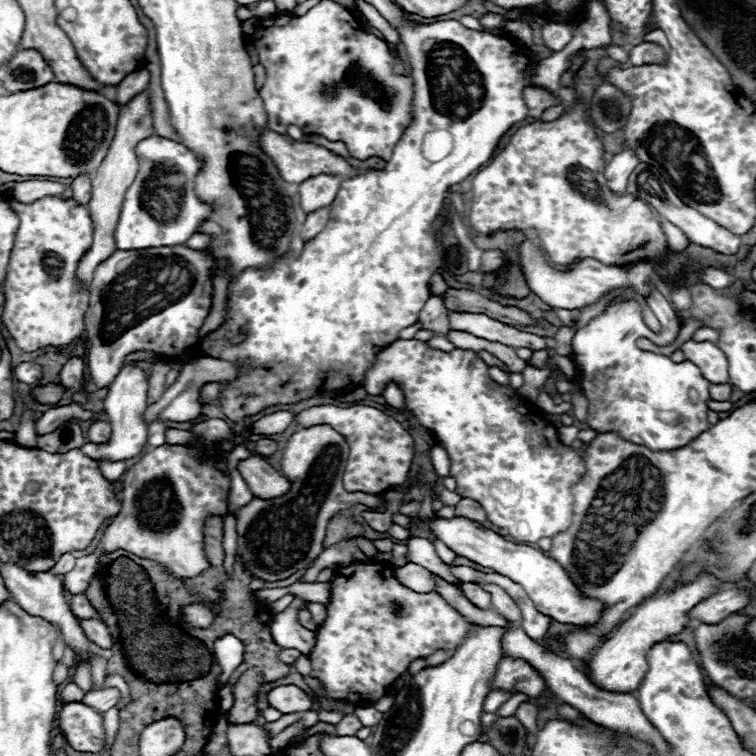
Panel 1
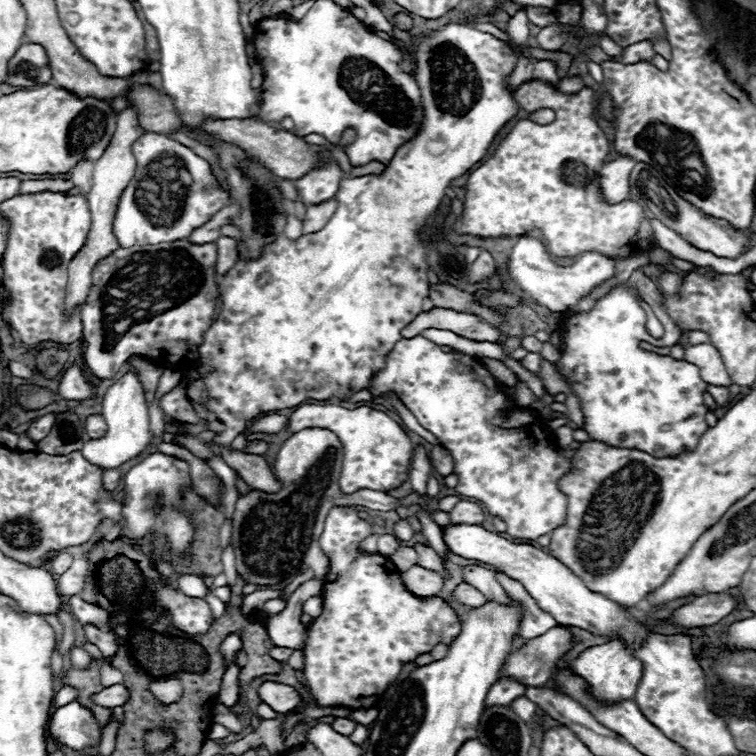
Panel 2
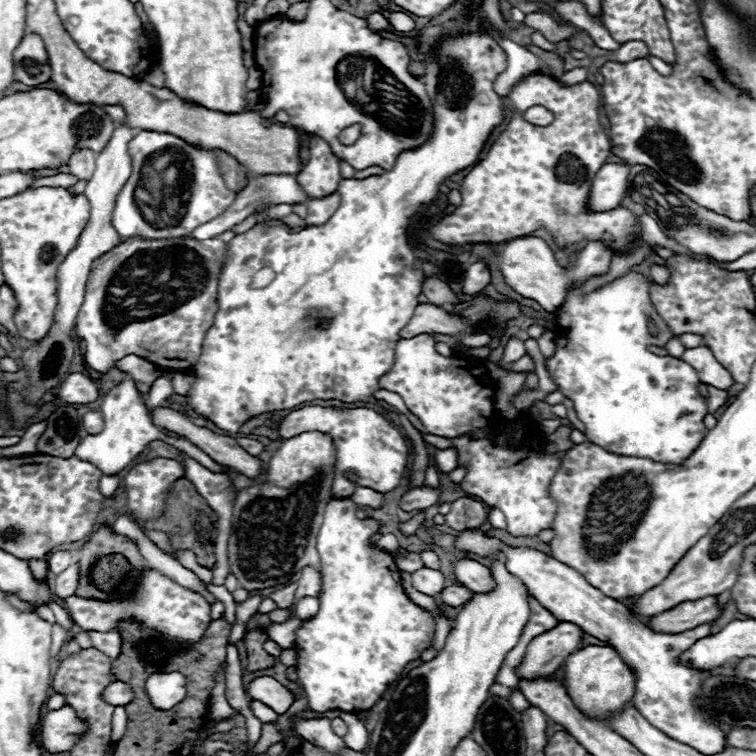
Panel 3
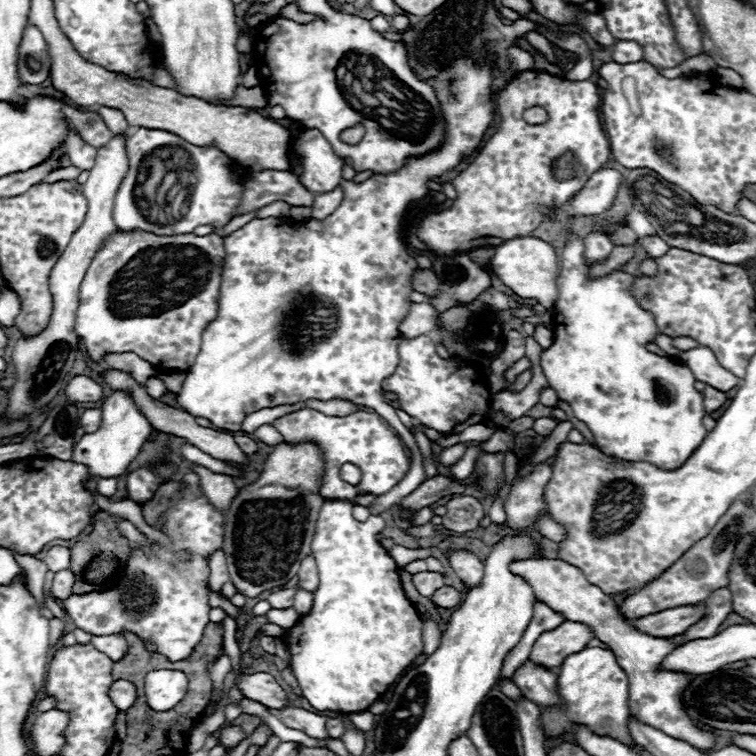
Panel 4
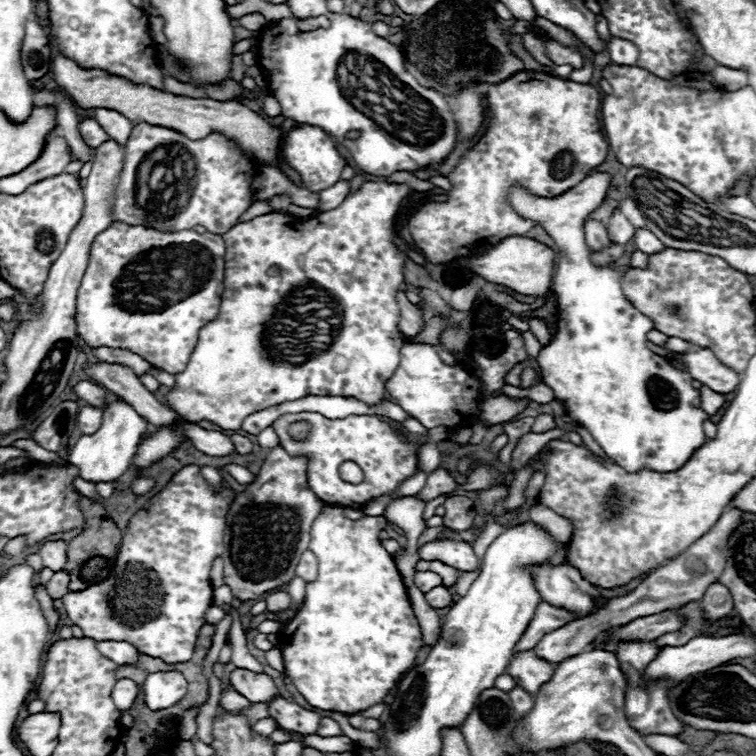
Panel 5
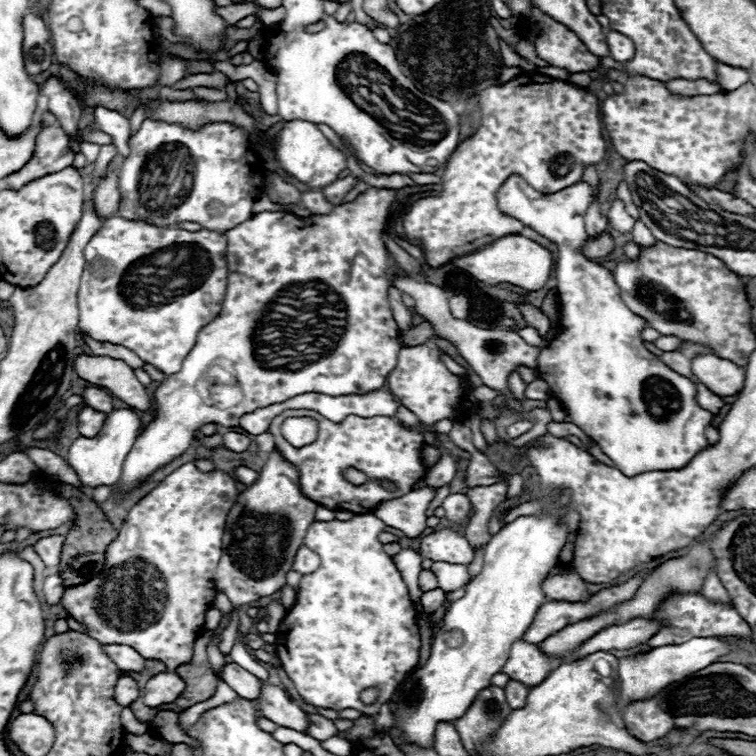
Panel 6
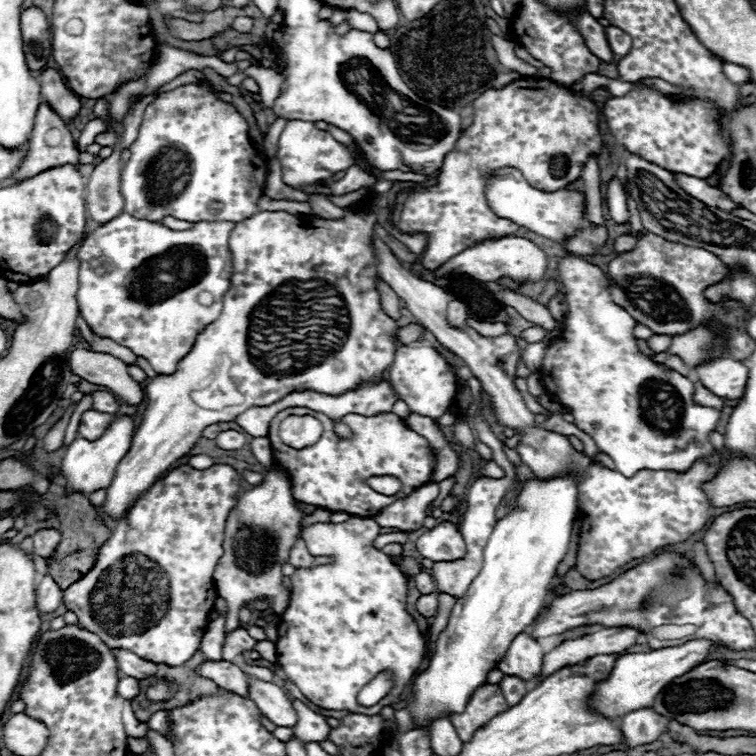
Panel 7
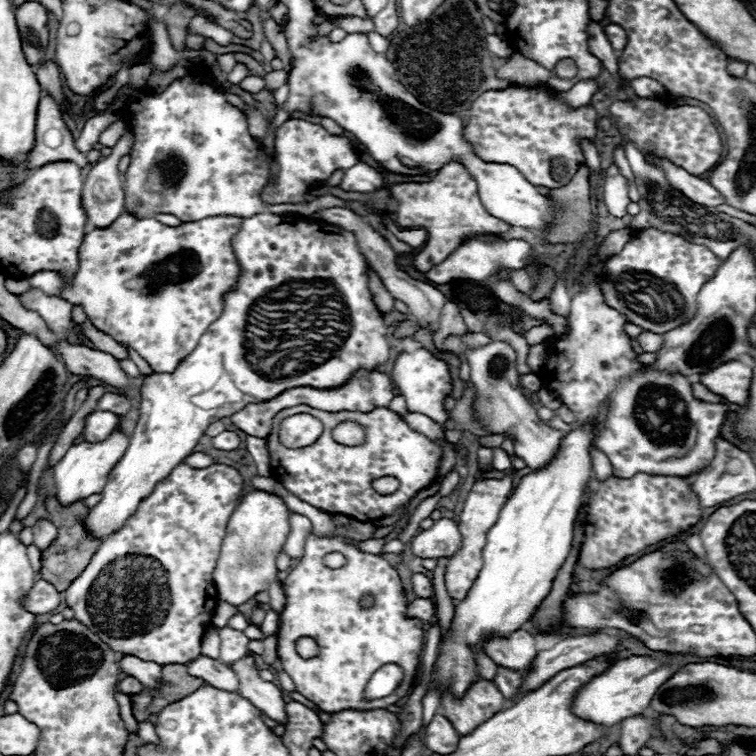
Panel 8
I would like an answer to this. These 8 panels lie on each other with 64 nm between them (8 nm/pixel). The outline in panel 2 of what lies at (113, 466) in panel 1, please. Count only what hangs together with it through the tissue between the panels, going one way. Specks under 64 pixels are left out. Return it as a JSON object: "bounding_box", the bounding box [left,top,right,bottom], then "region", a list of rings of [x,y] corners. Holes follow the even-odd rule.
{"bounding_box":[102,468,122,490],"region":[[[106,468],[106,470],[102,470],[102,482],[104,482],[106,490],[114,490],[118,486],[120,478],[122,478],[120,468]]]}

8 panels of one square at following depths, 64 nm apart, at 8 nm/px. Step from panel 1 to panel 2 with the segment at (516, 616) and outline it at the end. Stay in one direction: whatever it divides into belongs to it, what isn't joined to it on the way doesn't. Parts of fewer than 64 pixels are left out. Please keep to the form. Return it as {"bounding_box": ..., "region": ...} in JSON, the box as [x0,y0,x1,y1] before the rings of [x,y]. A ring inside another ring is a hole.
{"bounding_box":[462,566,510,604],"region":[[[466,566],[462,570],[464,570],[464,580],[468,584],[474,584],[474,588],[478,588],[488,600],[494,600],[498,604],[510,602],[504,588],[496,582],[492,570],[486,570],[486,568],[480,568],[480,566]]]}

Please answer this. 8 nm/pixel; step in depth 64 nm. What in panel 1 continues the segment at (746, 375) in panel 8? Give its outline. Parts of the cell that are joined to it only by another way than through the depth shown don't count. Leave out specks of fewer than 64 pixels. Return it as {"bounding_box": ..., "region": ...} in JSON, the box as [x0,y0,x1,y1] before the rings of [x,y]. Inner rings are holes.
{"bounding_box":[680,340,730,384],"region":[[[688,340],[680,346],[680,350],[684,352],[686,360],[690,360],[690,362],[698,364],[698,368],[702,368],[702,376],[706,376],[706,380],[710,380],[712,384],[728,384],[730,382],[728,358],[714,342]]]}

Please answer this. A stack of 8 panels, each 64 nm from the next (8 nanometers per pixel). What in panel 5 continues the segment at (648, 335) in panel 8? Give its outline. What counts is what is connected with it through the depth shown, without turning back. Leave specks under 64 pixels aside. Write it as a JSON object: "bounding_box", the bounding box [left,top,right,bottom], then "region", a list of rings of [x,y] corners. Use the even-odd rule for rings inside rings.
{"bounding_box":[666,336,692,352],"region":[[[670,336],[668,338],[668,342],[666,342],[666,350],[670,350],[670,352],[686,352],[688,348],[690,348],[692,344],[688,342],[688,340],[682,340],[682,338],[674,338],[674,336]]]}

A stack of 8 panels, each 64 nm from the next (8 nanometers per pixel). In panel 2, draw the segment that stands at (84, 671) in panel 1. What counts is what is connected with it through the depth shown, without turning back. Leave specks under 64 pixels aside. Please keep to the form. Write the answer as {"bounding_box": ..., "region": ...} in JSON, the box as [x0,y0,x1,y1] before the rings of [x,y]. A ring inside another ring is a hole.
{"bounding_box":[69,647,90,669],"region":[[[73,647],[69,652],[69,658],[74,666],[79,669],[86,669],[90,662],[89,654],[82,648]]]}

